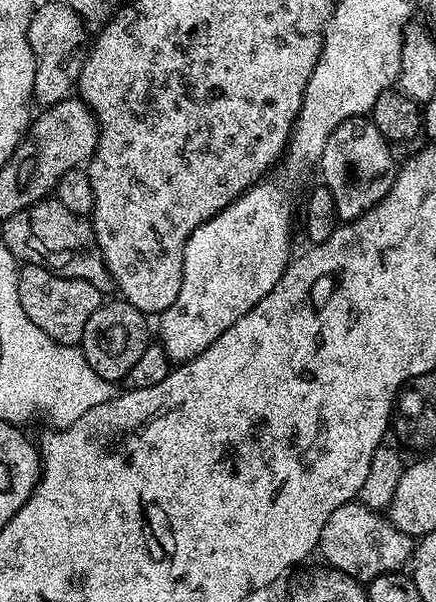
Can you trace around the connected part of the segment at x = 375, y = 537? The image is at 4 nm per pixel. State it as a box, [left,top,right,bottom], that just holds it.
[318,500,413,584]

